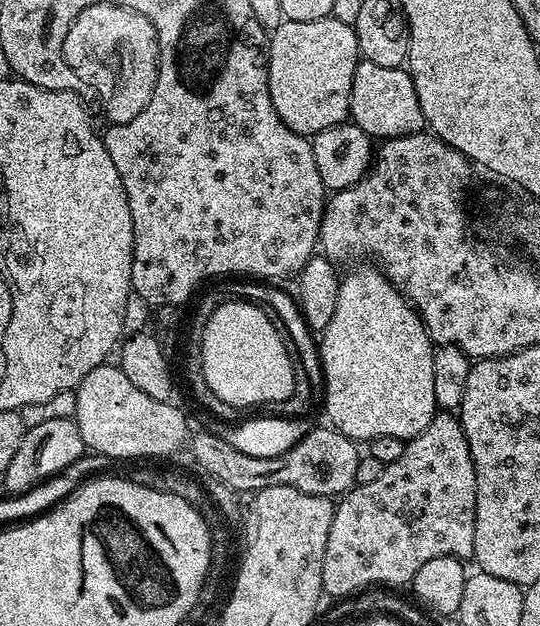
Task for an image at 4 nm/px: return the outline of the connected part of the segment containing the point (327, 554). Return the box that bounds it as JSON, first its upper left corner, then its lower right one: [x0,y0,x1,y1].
[322,410,476,598]

